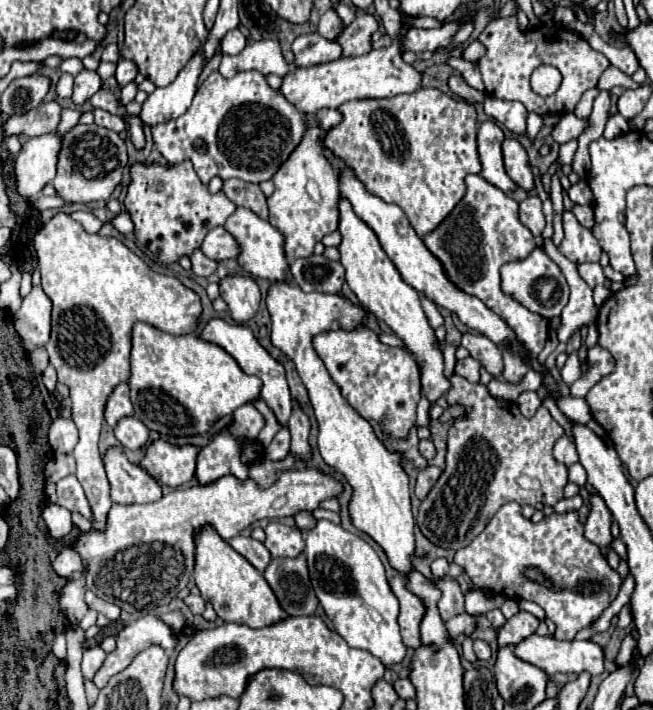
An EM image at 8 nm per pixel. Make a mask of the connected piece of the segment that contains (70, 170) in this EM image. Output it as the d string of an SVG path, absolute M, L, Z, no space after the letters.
M75 125L75 129L67 131L63 135L63 149L59 151L59 163L57 163L57 177L53 179L53 187L57 195L67 203L91 203L91 201L107 201L115 187L119 185L123 177L123 169L127 167L127 149L125 141L115 133L99 125Z

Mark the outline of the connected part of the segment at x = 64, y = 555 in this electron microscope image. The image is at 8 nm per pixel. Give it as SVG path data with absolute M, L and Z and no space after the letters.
M63 549L61 553L57 553L57 557L53 559L51 565L53 565L53 571L63 579L67 579L71 573L83 569L81 559L73 549Z

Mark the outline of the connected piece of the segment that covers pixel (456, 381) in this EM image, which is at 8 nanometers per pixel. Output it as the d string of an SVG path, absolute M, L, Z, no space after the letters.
M451 377L451 393L447 393L451 407L465 407L465 415L455 419L449 429L447 443L447 467L439 481L433 485L429 495L421 501L417 525L421 533L437 547L461 549L467 547L489 523L495 511L507 503L517 501L519 505L555 505L563 497L563 487L568 483L568 468L553 459L553 445L563 435L563 427L551 417L551 413L541 405L531 419L525 419L515 401L503 401L489 395L487 387L469 383L463 377Z

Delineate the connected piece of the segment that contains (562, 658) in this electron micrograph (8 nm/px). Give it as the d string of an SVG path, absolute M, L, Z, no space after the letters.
M533 633L531 637L525 637L523 641L519 641L519 645L513 645L513 653L515 657L543 669L549 677L553 677L555 673L581 673L585 669L591 675L603 673L603 649L593 641L559 641L549 635L543 637Z

